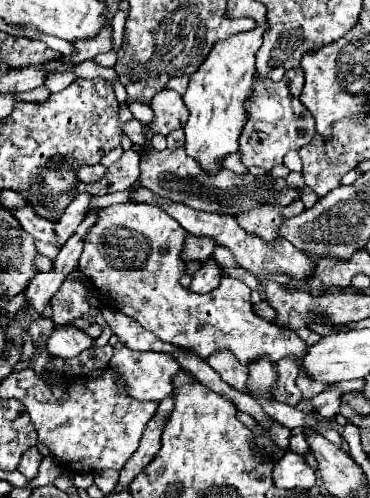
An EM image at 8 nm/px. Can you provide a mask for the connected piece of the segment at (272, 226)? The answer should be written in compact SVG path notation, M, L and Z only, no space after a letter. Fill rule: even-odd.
M296 198L288 206L276 206L276 204L262 204L254 206L248 212L242 212L236 216L238 224L248 230L250 234L260 236L266 242L272 242L278 238L278 226L282 220L292 218L304 210L304 204L300 198Z

